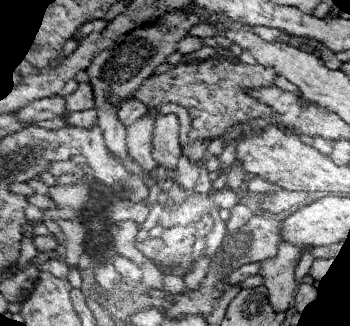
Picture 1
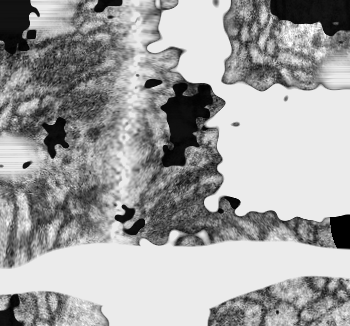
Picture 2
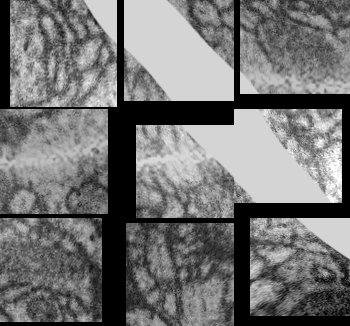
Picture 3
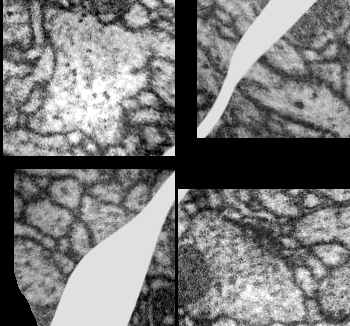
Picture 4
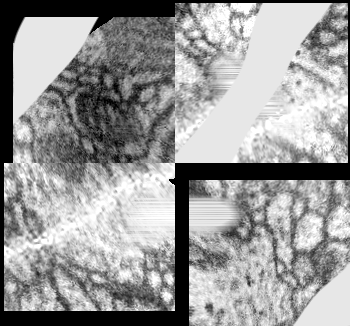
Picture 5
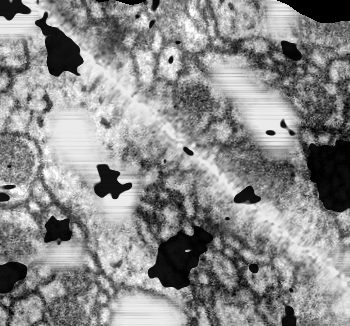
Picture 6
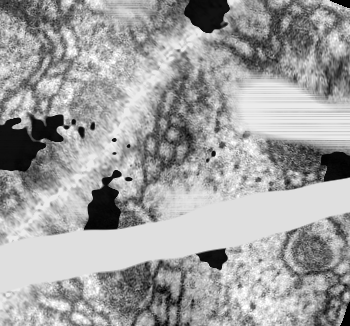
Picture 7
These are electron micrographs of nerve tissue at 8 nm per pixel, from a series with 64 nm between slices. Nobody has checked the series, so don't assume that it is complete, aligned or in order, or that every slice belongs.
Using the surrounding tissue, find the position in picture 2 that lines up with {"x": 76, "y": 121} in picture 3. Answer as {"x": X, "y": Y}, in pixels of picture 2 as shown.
{"x": 241, "y": 73}

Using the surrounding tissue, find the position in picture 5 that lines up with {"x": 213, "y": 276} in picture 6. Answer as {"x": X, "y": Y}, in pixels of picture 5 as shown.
{"x": 24, "y": 285}

